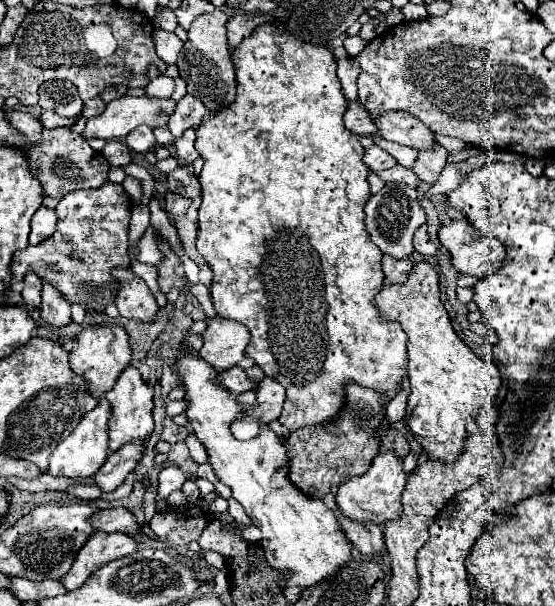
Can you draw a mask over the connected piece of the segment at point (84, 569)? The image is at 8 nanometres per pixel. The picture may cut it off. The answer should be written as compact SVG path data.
M97 532L79 550L69 574L65 578L61 578L61 582L67 590L77 590L85 584L85 580L95 570L109 564L111 560L133 554L135 550L137 550L137 540L131 538L131 536L125 536L121 532L115 532L115 534Z

